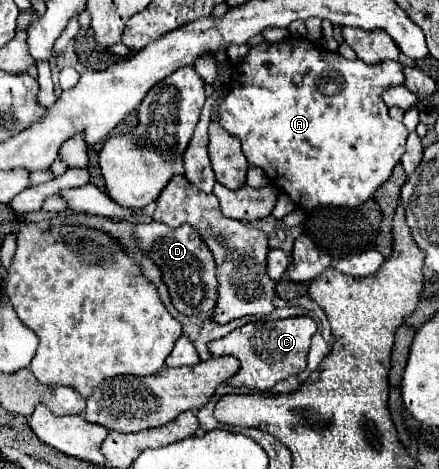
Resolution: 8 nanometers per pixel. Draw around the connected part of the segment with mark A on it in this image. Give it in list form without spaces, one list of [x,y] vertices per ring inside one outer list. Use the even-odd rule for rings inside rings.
[[[290,37],[282,43],[252,47],[234,71],[230,93],[220,105],[220,125],[242,141],[248,163],[264,169],[268,179],[282,187],[298,207],[362,205],[390,177],[406,151],[408,131],[390,119],[388,107],[382,101],[382,93],[388,87],[404,83],[400,61],[380,61],[374,65],[362,59],[348,61],[338,51],[316,47],[308,39]]]

